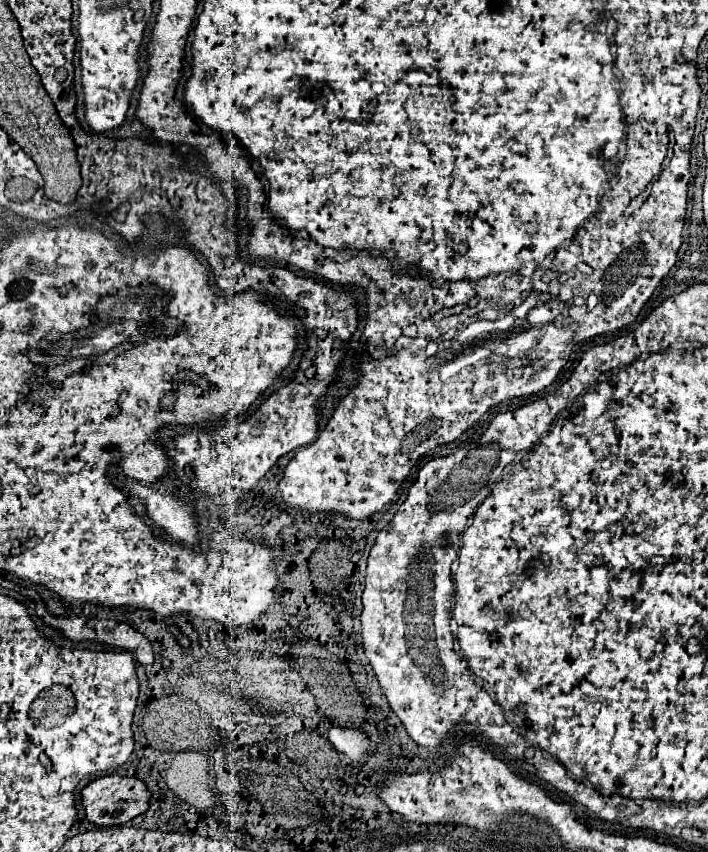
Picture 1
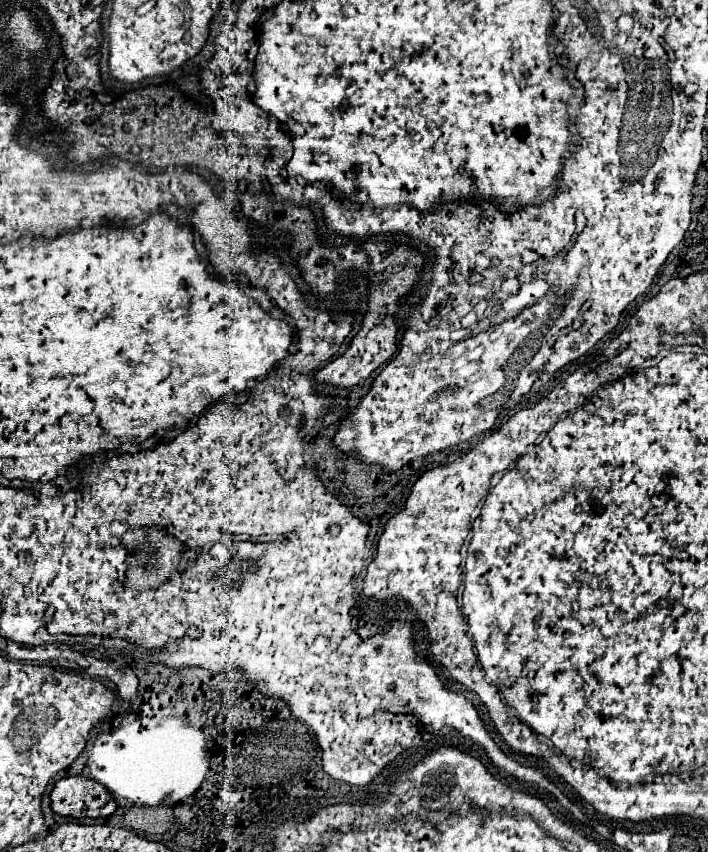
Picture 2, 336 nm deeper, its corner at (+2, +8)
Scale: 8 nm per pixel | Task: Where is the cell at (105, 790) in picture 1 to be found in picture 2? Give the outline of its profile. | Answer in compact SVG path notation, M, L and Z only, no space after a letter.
M83 775L59 779L51 791L51 809L65 817L109 817L117 803L103 785Z

